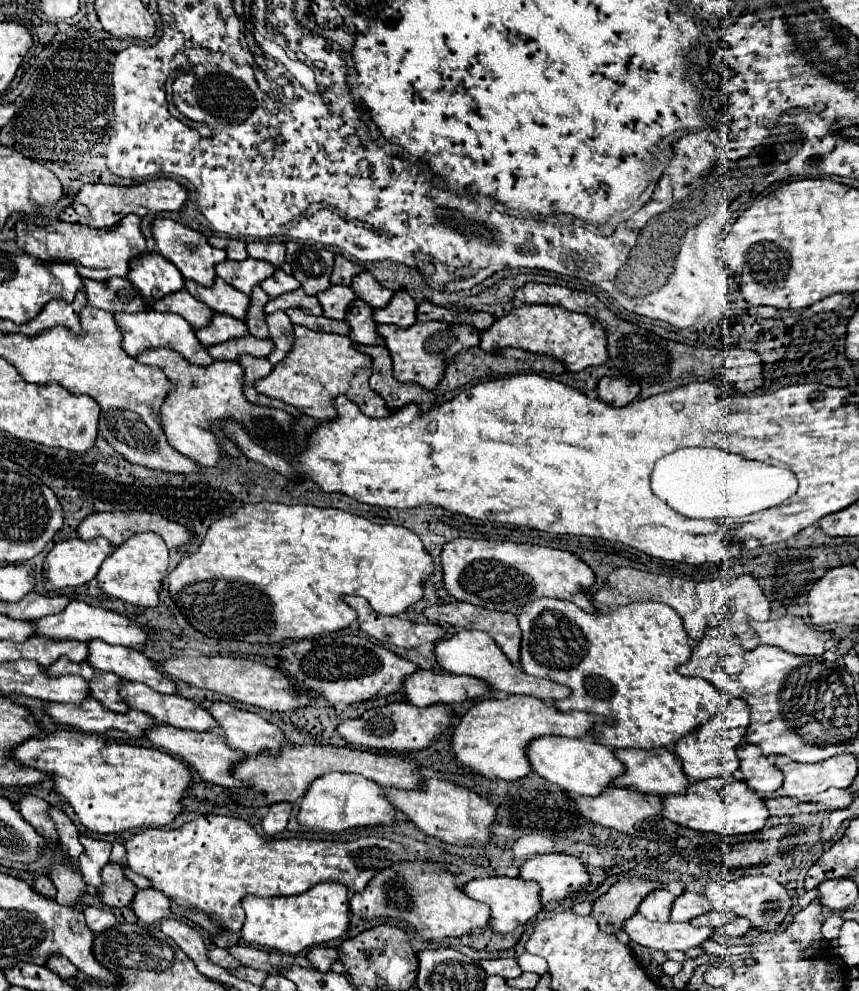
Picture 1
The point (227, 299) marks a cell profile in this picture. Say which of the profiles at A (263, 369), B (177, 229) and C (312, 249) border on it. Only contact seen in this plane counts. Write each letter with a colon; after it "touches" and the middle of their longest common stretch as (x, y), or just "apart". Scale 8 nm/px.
A: apart
B: touches (201, 284)
C: apart

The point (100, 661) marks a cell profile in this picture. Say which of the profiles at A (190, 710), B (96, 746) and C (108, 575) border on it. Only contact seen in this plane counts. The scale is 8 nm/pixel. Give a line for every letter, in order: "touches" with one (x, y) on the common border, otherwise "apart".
A: touches (150, 687)
B: apart
C: apart

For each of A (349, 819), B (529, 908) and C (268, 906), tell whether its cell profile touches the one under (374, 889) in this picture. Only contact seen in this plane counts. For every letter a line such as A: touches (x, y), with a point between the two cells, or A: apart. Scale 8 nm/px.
A: apart
B: touches (480, 902)
C: touches (349, 903)

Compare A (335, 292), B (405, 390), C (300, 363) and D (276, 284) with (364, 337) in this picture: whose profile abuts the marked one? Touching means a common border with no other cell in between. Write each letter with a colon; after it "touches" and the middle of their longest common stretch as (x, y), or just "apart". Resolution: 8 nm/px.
A: touches (347, 308)
B: touches (369, 344)
C: touches (351, 340)
D: apart

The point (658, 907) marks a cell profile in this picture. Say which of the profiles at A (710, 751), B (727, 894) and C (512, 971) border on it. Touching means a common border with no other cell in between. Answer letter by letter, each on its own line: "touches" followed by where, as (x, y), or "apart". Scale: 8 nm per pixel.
A: apart
B: apart
C: apart

